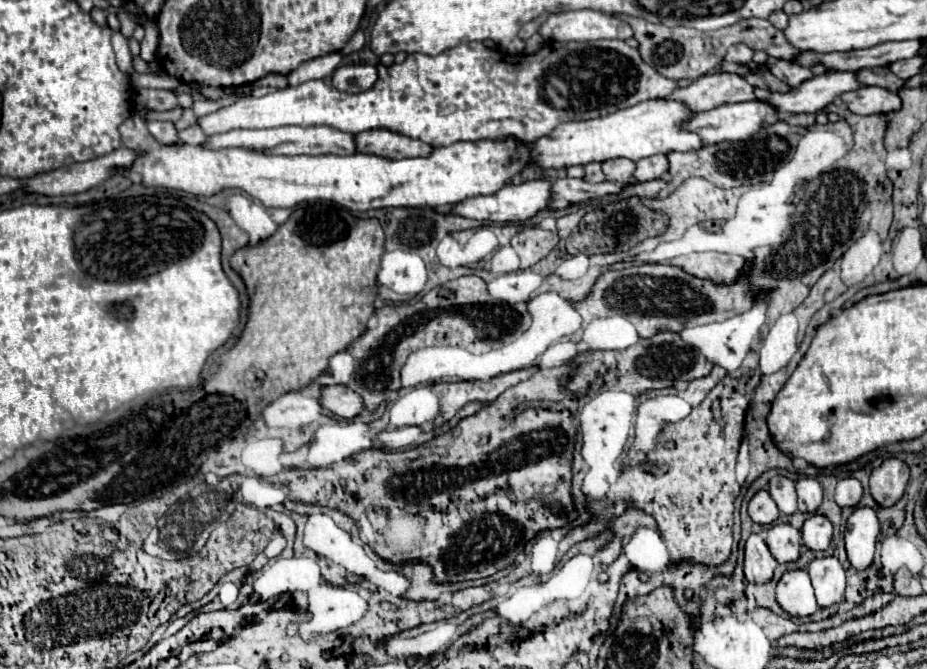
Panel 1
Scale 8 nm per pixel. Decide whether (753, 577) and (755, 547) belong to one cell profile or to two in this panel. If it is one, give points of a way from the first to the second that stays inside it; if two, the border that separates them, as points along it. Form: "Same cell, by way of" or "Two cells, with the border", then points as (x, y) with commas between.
Same cell, by way of (750, 563)

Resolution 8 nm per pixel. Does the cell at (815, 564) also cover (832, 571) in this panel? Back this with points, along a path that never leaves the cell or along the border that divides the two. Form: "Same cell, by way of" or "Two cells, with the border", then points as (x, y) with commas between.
Same cell, by way of (831, 564)

